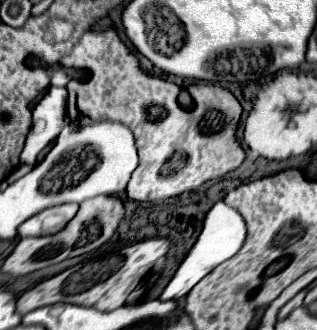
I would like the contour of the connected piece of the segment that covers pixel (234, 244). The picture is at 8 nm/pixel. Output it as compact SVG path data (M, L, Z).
M216 202L210 212L204 218L204 228L196 240L196 244L192 246L192 250L188 252L188 256L184 258L184 262L178 266L174 278L168 282L162 300L178 300L184 298L184 294L200 280L204 278L208 272L212 272L218 264L230 260L232 256L236 256L236 252L240 252L242 244L246 240L246 224L244 218L230 206L226 206L224 202Z

